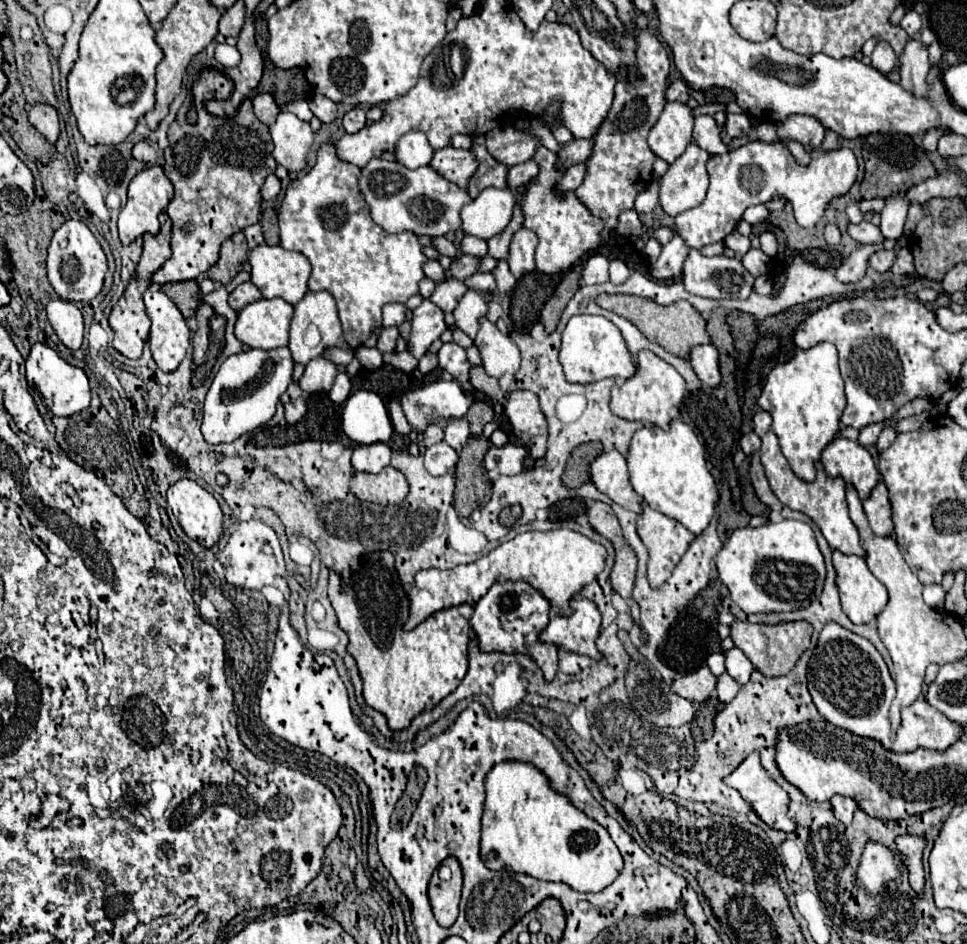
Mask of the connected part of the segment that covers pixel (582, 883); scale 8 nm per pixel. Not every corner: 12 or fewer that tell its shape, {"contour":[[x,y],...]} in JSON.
{"contour":[[525,761],[485,779],[493,871],[607,889],[607,829]]}

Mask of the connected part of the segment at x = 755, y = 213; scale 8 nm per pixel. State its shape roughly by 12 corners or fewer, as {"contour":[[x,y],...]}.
{"contour":[[753,205],[745,211],[747,223],[763,223],[769,217],[765,205]]}

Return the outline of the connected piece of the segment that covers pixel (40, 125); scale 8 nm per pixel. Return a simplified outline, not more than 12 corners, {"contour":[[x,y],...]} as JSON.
{"contour":[[29,105],[31,125],[49,141],[59,139],[59,117],[51,105]]}

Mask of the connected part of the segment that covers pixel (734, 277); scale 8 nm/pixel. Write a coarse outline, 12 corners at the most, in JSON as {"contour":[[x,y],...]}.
{"contour":[[691,249],[683,267],[689,293],[745,299],[755,277],[737,259]]}

